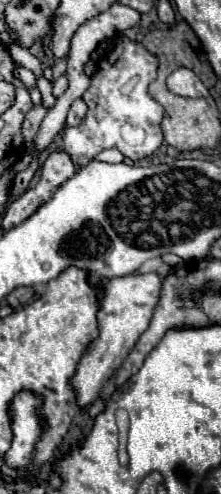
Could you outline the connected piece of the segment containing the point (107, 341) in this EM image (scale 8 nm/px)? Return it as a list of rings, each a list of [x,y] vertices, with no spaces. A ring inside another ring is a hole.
[[[148,272],[142,276],[112,278],[104,288],[104,298],[100,298],[98,310],[98,336],[88,344],[82,360],[76,366],[74,376],[70,378],[78,408],[88,408],[98,398],[100,388],[120,368],[130,350],[136,346],[140,334],[148,328],[148,322],[160,296],[160,284],[162,278],[154,272]]]

